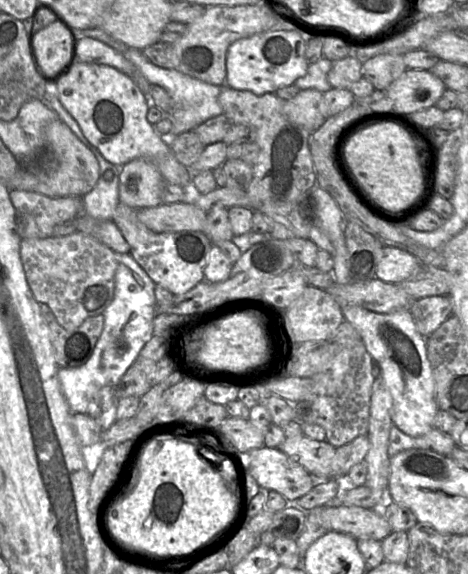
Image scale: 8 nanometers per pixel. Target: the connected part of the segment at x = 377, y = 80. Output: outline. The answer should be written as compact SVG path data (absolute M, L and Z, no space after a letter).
M377 55L364 58L362 64L362 76L374 86L375 90L381 91L385 91L406 70L407 66L402 55Z

